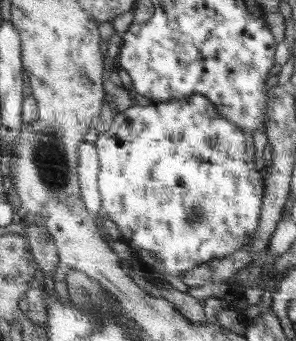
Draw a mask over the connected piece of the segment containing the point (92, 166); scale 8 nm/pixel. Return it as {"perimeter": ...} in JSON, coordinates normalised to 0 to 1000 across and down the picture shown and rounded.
{"perimeter":[[[274,416],[260,428],[260,510],[270,572],[294,619],[348,633],[345,587],[331,560],[328,525],[334,501],[334,460],[321,422]]]}

